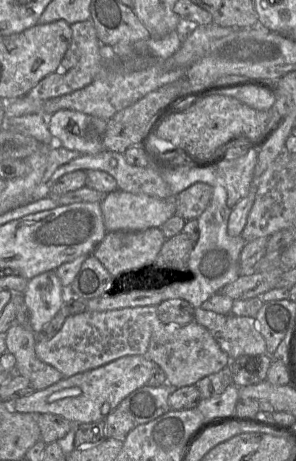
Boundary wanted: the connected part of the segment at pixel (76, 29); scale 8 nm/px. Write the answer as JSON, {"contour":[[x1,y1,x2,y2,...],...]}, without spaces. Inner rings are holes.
{"contour":[[92,20,73,23,72,40,58,68,44,77,27,94,30,98,43,101,70,94,91,83,97,74,102,60,102,44,100,43]]}

